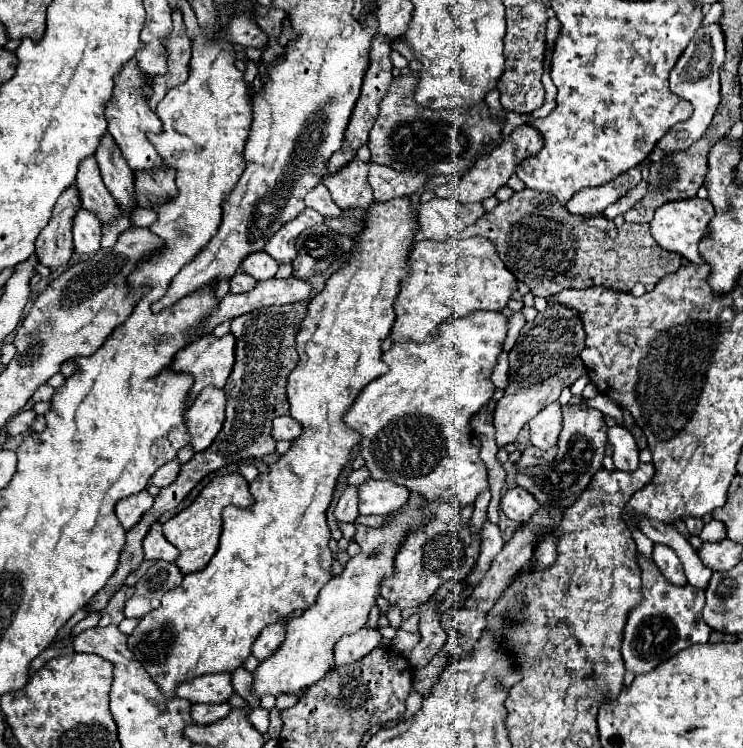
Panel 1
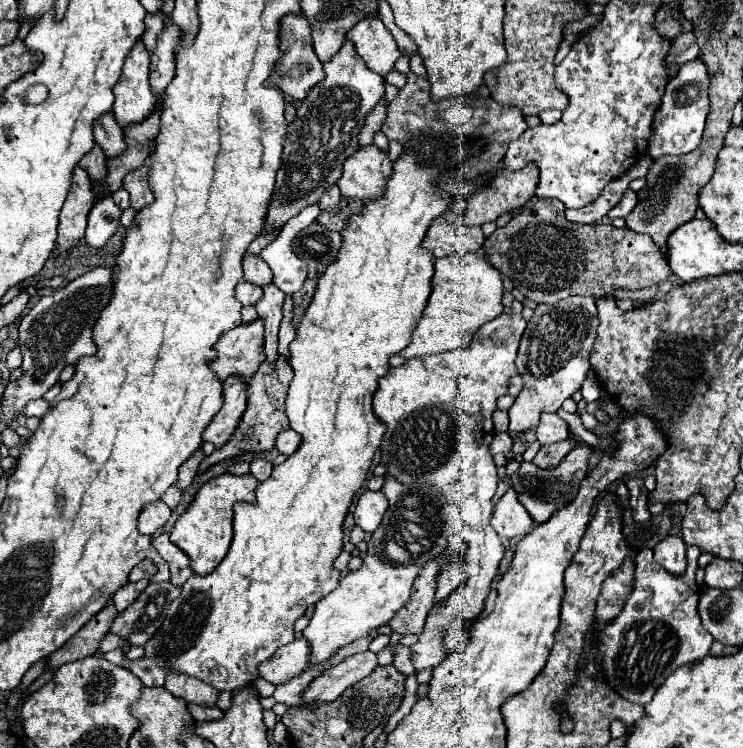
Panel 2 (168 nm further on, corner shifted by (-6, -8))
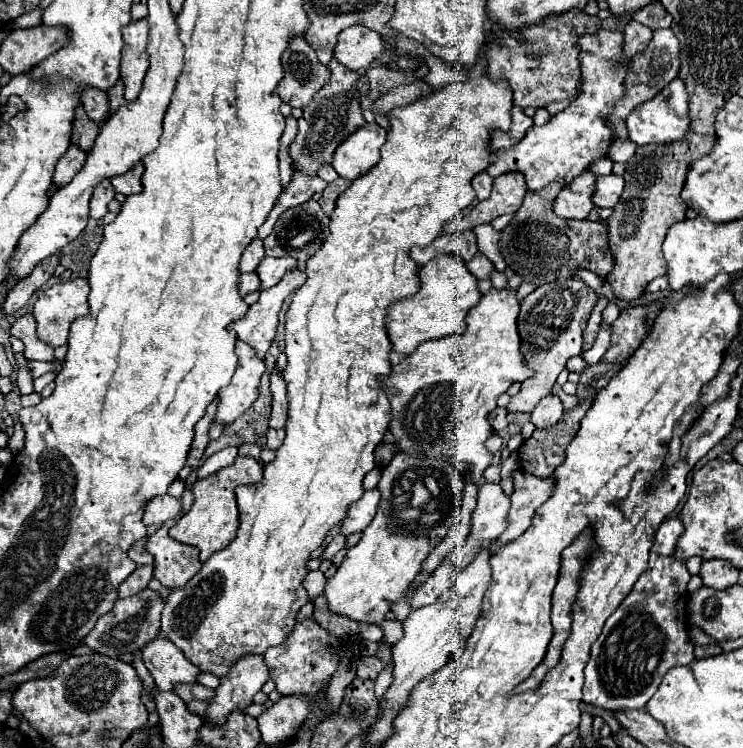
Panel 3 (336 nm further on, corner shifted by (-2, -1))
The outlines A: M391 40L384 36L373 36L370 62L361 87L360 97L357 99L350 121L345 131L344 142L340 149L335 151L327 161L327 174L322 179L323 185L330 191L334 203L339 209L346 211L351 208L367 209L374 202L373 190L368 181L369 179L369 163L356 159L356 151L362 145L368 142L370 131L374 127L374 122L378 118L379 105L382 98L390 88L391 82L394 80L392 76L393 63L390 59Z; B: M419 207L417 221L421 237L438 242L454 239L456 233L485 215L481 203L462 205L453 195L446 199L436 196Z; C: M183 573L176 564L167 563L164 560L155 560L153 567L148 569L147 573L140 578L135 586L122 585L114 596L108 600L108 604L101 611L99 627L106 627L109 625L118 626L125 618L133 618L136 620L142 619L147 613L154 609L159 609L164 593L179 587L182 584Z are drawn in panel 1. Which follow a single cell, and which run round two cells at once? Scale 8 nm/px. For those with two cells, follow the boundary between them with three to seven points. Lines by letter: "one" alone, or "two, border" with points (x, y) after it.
A: two, border (354, 158), (346, 162), (335, 172), (327, 174)
B: one
C: two, border (135, 586), (133, 593), (123, 606), (122, 612), (125, 617)

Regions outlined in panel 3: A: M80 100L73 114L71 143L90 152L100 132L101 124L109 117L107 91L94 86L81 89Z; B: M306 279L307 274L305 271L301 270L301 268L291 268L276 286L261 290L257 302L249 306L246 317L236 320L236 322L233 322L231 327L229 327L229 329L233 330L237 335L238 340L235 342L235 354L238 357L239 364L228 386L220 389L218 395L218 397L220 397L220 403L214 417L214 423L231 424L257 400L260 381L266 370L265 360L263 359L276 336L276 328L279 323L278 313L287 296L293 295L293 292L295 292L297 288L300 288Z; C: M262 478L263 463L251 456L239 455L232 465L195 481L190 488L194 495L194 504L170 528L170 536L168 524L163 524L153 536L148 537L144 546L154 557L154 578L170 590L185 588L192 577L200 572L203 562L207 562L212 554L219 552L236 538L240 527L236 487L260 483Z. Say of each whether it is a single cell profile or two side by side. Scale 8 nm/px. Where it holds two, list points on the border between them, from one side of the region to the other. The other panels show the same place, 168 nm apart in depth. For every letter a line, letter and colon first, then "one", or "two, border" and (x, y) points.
A: two, border (81, 102), (84, 111), (100, 125)
B: two, border (238, 340), (242, 339), (262, 359)
C: two, border (169, 536), (182, 543), (192, 545), (198, 551), (198, 557), (202, 562)

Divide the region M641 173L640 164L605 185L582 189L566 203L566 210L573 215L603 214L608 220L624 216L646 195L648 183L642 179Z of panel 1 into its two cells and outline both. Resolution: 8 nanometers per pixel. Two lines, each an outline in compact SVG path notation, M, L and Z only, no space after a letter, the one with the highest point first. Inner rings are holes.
M642 165L629 169L629 172L621 173L613 181L608 181L605 185L599 187L590 187L578 191L574 194L565 207L573 215L596 216L603 214L612 203L616 203L620 197L623 197L629 189L633 189L640 181Z
M646 180L640 181L633 189L629 189L623 197L620 197L616 203L612 203L603 211L603 216L608 220L615 219L616 216L624 216L638 201L642 200L647 192L648 183Z

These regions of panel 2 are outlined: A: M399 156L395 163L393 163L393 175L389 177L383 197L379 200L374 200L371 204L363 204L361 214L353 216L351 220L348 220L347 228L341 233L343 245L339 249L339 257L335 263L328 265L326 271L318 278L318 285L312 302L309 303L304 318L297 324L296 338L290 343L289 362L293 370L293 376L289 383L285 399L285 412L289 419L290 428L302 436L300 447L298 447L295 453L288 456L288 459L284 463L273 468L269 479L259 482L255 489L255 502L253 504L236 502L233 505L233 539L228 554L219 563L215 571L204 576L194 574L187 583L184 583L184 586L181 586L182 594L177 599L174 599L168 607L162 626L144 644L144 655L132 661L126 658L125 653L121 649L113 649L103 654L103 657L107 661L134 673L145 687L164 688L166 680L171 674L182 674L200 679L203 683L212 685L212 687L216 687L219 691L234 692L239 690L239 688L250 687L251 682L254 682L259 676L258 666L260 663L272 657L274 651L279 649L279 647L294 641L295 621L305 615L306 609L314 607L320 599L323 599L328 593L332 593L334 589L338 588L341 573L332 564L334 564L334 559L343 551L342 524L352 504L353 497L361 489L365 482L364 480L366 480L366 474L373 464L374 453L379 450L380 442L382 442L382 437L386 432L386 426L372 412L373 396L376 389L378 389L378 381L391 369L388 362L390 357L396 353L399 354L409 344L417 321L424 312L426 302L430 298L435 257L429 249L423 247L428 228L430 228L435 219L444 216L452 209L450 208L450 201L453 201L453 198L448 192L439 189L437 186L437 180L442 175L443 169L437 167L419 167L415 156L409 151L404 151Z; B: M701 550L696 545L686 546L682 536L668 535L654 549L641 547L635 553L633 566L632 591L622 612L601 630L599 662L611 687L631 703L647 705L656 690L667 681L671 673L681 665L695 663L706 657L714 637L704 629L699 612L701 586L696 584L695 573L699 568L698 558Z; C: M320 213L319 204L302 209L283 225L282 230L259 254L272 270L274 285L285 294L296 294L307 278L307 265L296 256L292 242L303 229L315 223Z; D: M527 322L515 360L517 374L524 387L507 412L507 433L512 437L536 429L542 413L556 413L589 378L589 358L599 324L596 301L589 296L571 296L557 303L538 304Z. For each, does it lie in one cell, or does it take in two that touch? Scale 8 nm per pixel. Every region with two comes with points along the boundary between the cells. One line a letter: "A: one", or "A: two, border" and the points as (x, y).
A: one
B: two, border (687, 546), (687, 567), (682, 575), (673, 575), (657, 564), (652, 557), (653, 550)
C: one
D: one

